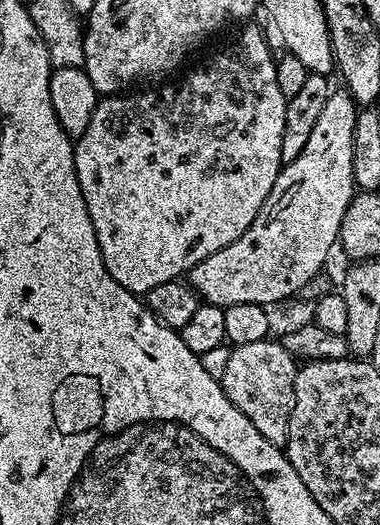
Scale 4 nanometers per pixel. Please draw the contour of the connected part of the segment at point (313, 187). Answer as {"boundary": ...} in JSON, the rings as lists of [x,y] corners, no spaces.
{"boundary":[[[338,87],[331,92],[328,103],[324,103],[324,111],[320,111],[320,119],[316,119],[316,127],[312,127],[312,135],[308,135],[308,143],[304,143],[304,151],[300,151],[300,155],[296,155],[294,161],[287,161],[283,164],[281,171],[278,173],[276,183],[268,195],[268,199],[264,199],[264,207],[260,207],[256,219],[248,227],[248,231],[244,231],[244,235],[240,235],[240,239],[228,243],[228,247],[216,251],[216,255],[208,255],[208,259],[204,259],[191,267],[188,274],[188,284],[191,285],[195,293],[198,294],[199,298],[205,304],[225,307],[235,305],[236,303],[256,303],[257,305],[273,307],[277,301],[286,301],[293,293],[300,292],[325,267],[326,260],[330,257],[330,252],[336,249],[336,246],[339,244],[344,215],[348,211],[350,202],[356,196],[354,172],[352,171],[352,155],[354,154],[354,124],[356,123],[359,112],[359,106],[356,104],[354,98],[346,92],[345,88]]]}

